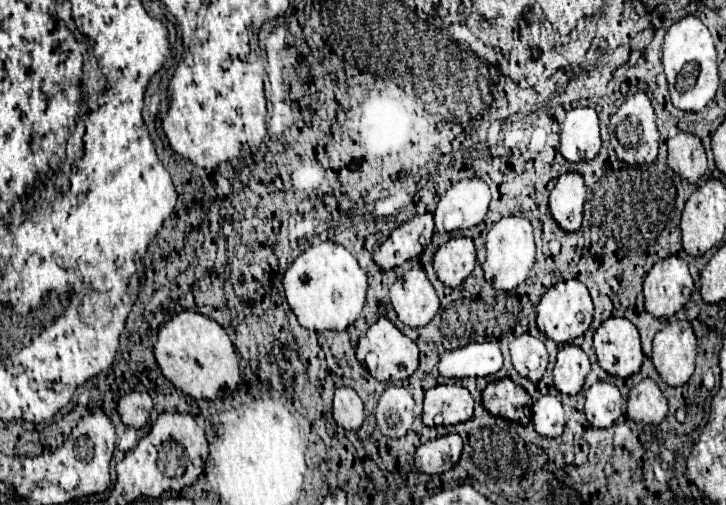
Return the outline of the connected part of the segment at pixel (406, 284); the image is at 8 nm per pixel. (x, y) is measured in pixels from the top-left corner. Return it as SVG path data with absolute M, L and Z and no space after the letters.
M419 268L407 270L391 286L391 306L403 324L411 328L423 328L437 314L439 298L425 272Z

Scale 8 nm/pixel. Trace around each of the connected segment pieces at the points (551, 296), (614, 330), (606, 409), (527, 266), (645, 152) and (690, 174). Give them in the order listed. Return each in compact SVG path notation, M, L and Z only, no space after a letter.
M565 280L559 282L555 286L551 286L541 302L537 304L537 328L541 334L545 334L547 338L551 338L553 342L569 342L577 336L581 336L593 318L593 304L591 304L591 296L587 292L587 288L579 282L579 280Z
M627 318L605 320L595 332L593 350L609 376L629 378L639 372L643 362L637 328Z
M595 382L585 394L585 414L593 428L609 428L621 416L621 394L615 384Z
M523 216L501 218L489 230L485 248L487 248L487 258L483 264L485 280L489 284L493 284L493 288L497 288L499 292L513 292L513 288L517 288L519 284L525 282L525 278L531 272L533 262L535 262L535 242L533 242L531 222Z
M637 94L623 102L611 118L615 126L615 152L621 162L631 166L651 164L657 160L659 132L649 98Z
M679 132L677 136L667 140L667 146L669 146L667 160L673 172L677 172L677 176L681 176L681 180L689 184L701 180L701 176L707 170L707 156L699 138L687 132Z

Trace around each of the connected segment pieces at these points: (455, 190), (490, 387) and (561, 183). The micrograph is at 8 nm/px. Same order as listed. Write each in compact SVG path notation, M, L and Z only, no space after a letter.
M471 178L471 180L461 180L455 186L451 186L437 204L437 210L433 212L435 218L435 230L445 234L445 232L455 232L455 230L467 230L471 226L477 226L485 214L487 214L487 206L491 200L491 192L489 186L483 180Z
M509 378L487 384L483 390L483 406L489 414L505 420L527 424L531 422L531 396Z
M561 174L549 196L549 210L559 228L563 228L565 232L577 232L581 228L583 204L585 186L581 174Z

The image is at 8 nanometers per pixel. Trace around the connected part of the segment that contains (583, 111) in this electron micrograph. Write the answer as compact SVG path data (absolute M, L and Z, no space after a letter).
M575 108L561 126L561 154L567 162L593 160L601 148L599 118L593 108Z

